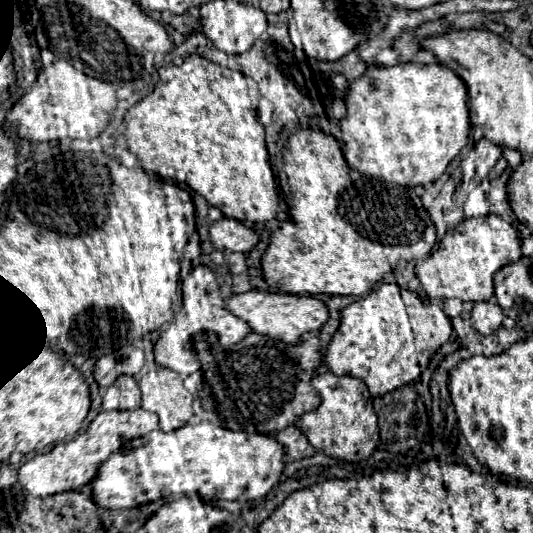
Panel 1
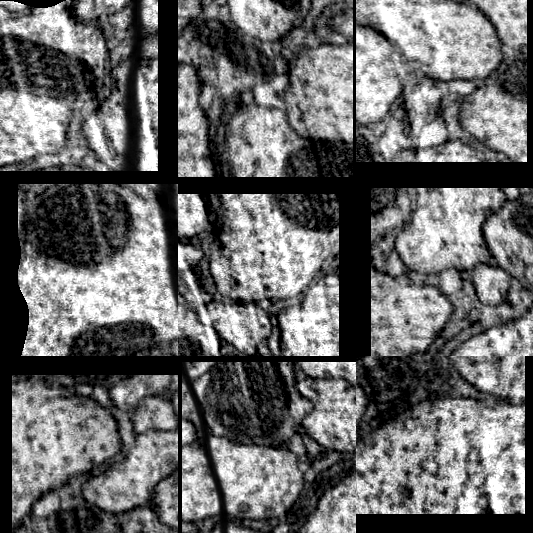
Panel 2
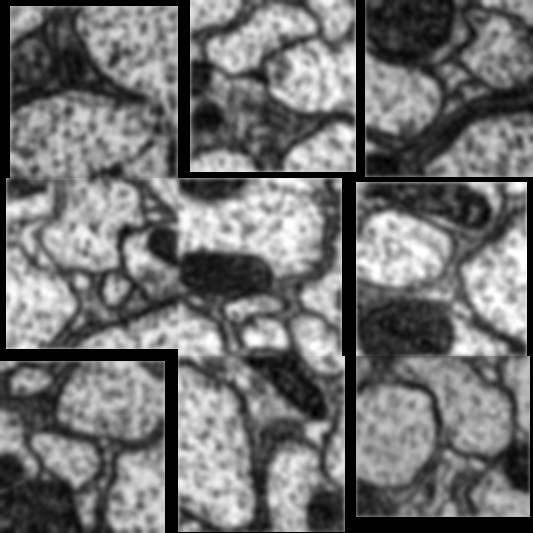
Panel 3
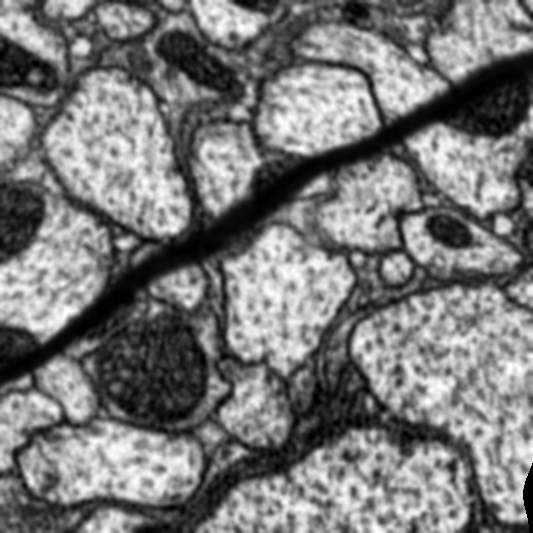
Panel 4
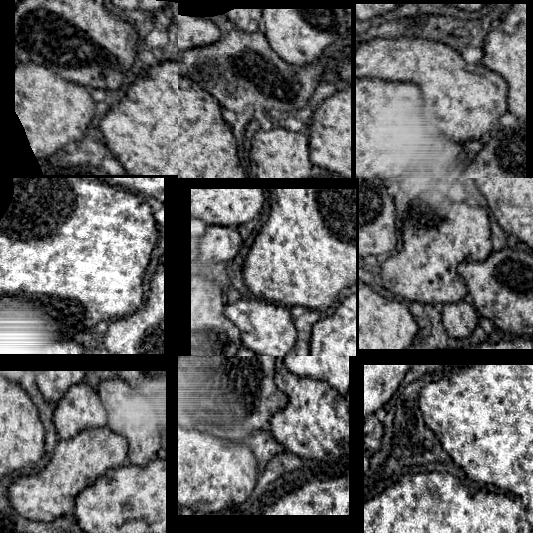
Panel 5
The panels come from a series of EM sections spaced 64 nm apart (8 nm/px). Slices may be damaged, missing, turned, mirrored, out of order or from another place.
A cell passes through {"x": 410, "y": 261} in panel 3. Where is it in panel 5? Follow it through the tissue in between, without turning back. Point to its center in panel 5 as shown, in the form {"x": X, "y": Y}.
{"x": 40, "y": 109}

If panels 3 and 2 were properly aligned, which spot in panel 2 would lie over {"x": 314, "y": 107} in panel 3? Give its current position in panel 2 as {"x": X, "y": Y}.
{"x": 200, "y": 510}

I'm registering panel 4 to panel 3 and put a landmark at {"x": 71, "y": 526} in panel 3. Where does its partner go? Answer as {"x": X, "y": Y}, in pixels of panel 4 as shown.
{"x": 200, "y": 360}

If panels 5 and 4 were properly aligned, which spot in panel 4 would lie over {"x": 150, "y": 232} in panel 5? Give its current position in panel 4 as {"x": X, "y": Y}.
{"x": 102, "y": 256}

